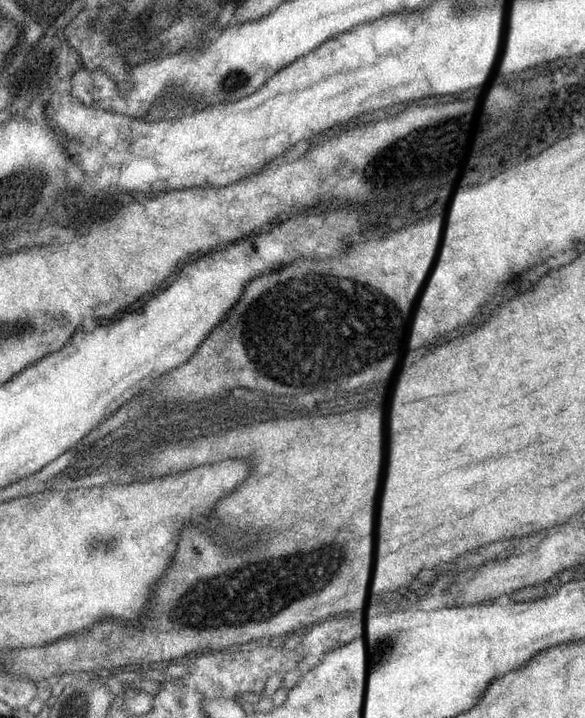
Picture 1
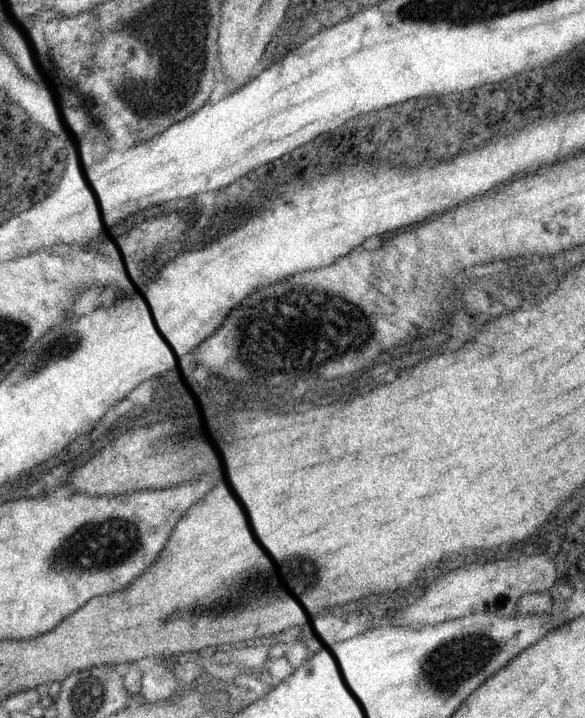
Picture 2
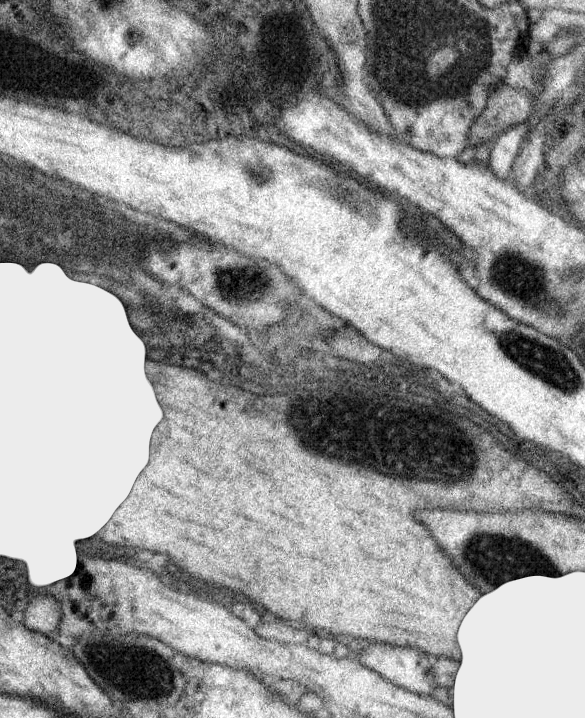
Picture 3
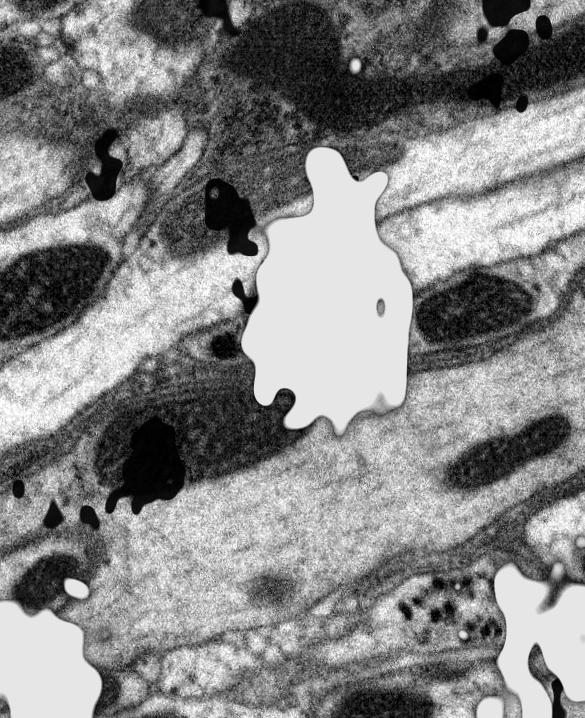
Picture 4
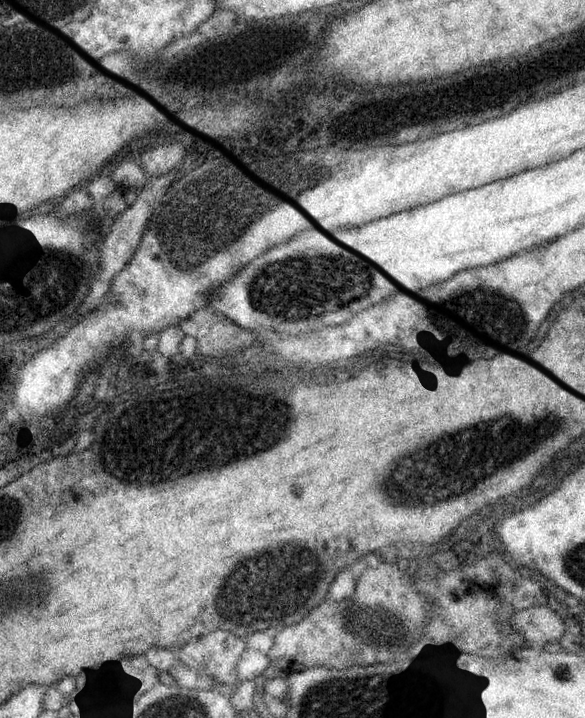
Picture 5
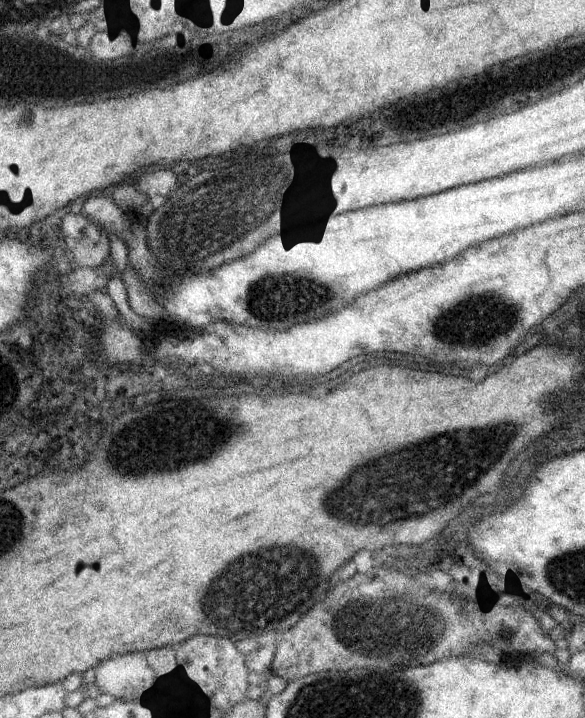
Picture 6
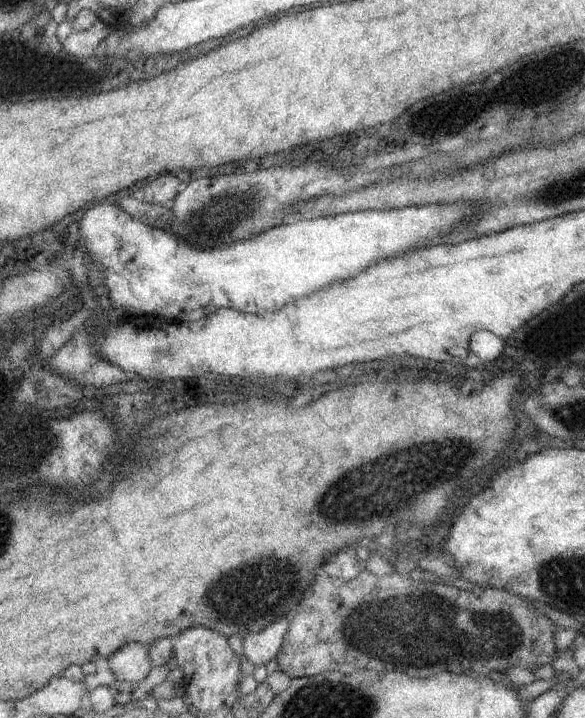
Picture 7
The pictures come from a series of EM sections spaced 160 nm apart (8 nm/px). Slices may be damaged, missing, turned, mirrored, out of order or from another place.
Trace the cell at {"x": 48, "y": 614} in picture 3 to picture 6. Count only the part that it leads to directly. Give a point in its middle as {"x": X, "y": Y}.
{"x": 380, "y": 620}

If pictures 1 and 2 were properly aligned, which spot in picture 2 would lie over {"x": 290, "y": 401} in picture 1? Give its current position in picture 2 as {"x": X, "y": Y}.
{"x": 266, "y": 403}

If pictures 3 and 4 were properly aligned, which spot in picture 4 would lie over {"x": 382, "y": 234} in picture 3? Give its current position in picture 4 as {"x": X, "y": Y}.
{"x": 202, "y": 234}

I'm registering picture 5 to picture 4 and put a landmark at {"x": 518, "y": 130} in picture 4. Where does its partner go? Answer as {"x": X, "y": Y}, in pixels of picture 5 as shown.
{"x": 514, "y": 136}

